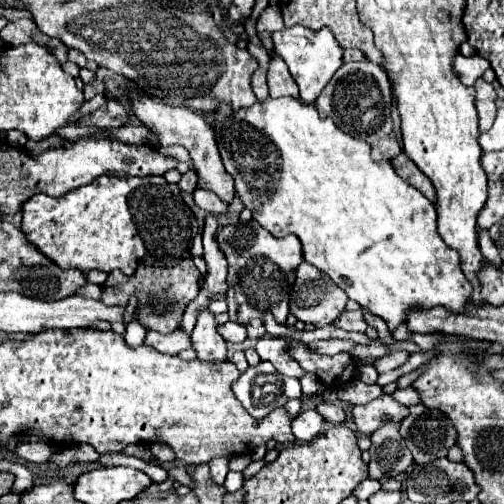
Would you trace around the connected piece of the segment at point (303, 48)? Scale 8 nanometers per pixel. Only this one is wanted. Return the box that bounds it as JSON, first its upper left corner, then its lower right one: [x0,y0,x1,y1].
[273,25,343,103]

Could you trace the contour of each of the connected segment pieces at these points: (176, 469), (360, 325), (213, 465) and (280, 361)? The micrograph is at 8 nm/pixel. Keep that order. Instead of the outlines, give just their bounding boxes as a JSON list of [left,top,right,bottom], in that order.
[[168,465,193,488],[333,309,367,331],[209,457,229,483],[255,337,305,379]]

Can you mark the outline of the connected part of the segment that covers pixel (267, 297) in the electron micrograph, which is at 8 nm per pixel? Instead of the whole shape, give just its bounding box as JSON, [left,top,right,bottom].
[217,219,303,325]

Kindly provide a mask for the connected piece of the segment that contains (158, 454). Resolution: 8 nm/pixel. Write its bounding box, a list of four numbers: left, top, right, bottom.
[149,443,173,463]

